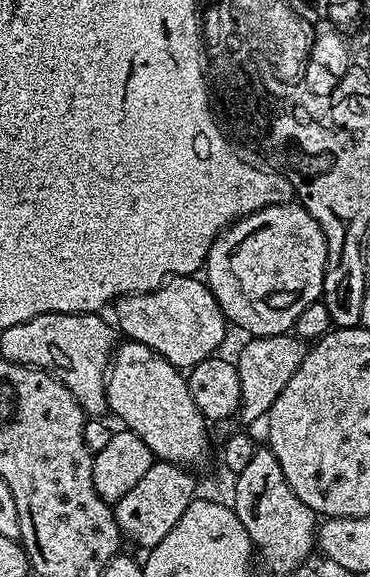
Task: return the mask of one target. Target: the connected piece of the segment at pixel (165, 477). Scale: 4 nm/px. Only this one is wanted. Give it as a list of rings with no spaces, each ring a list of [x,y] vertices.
[[[154,461],[151,468],[147,468],[147,476],[127,492],[113,506],[113,515],[117,521],[117,527],[121,529],[122,535],[133,542],[138,542],[144,548],[152,548],[175,528],[179,516],[187,512],[187,504],[194,500],[198,479],[188,474],[184,465],[176,462]]]

